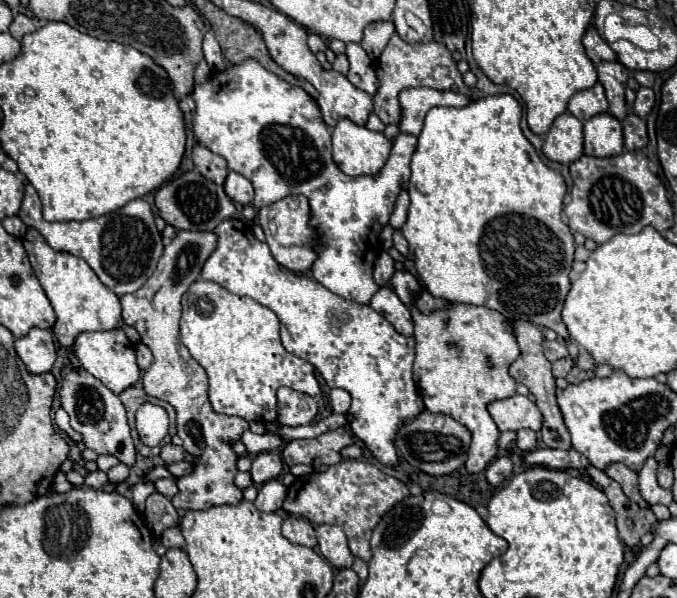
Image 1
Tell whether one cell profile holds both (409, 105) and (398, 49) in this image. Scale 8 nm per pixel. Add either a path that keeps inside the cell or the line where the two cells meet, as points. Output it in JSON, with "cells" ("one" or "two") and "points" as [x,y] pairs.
{"cells":"two","points":[[397,125],[399,109],[398,94],[400,94],[400,92],[404,90],[404,88],[435,87],[435,89],[459,92],[460,94],[464,95]]}

